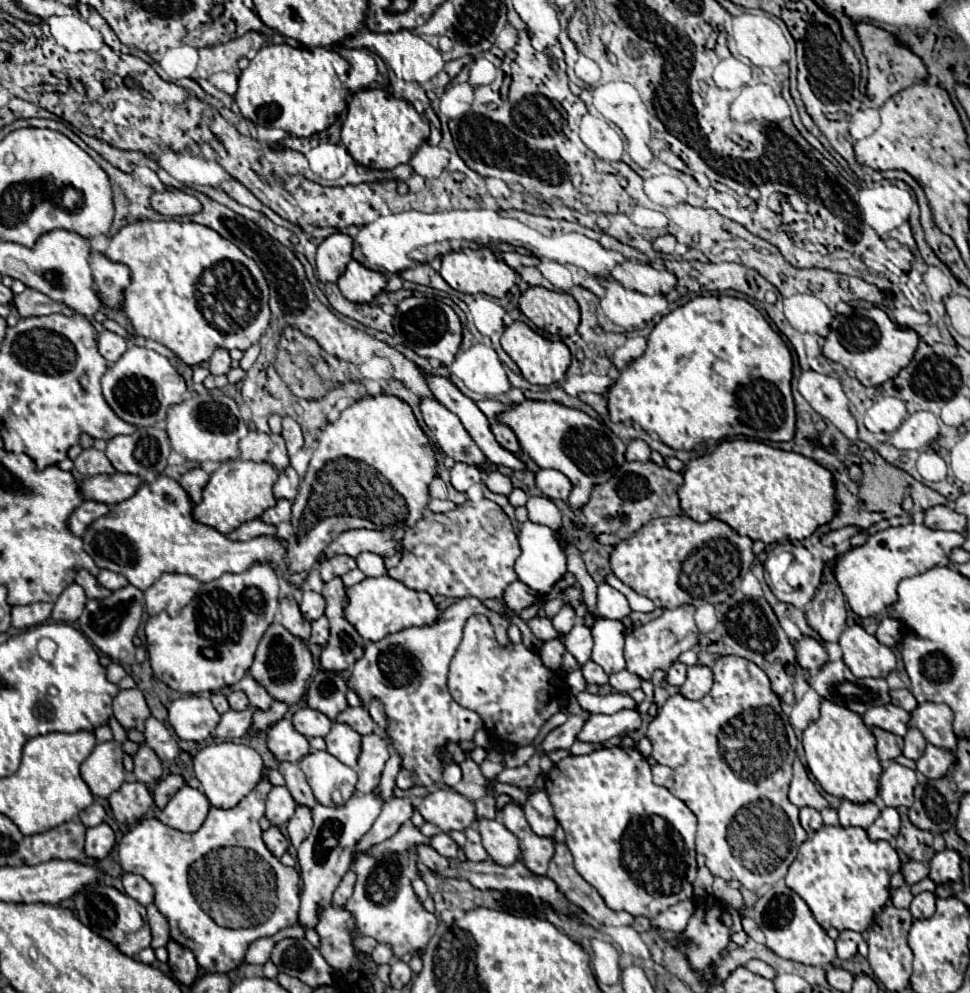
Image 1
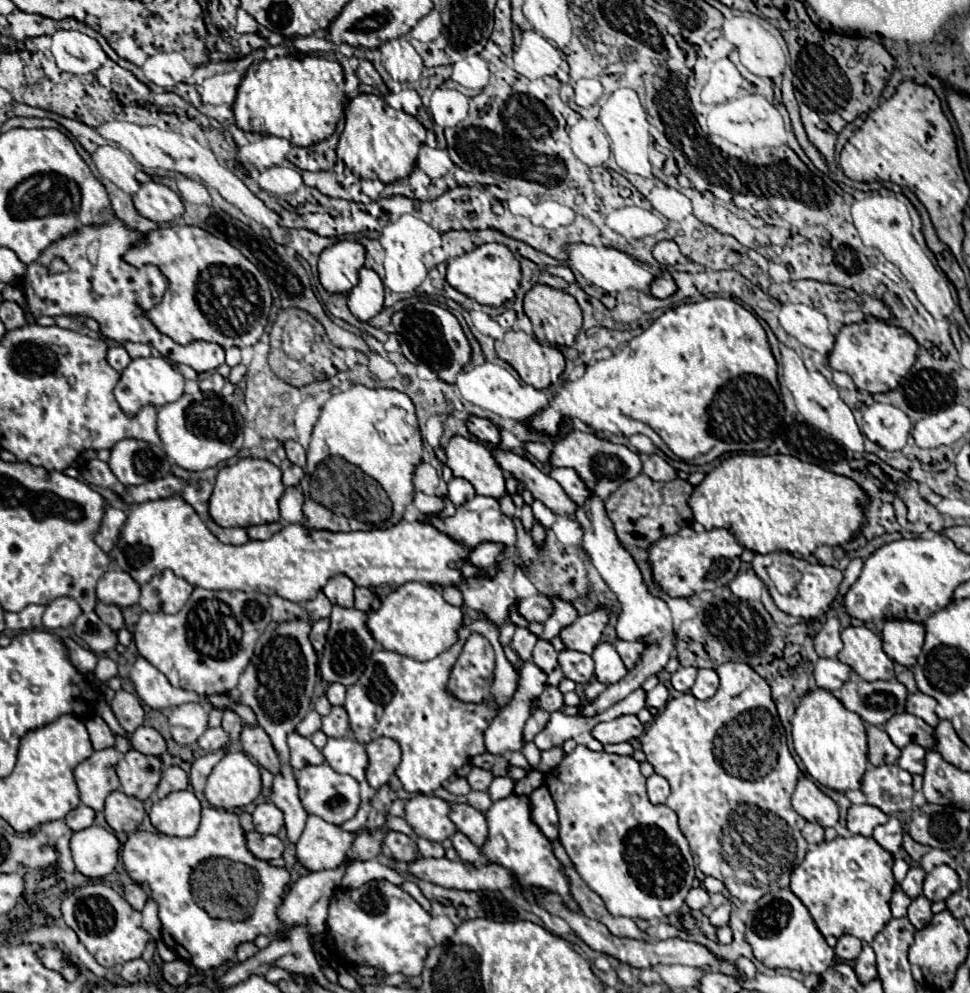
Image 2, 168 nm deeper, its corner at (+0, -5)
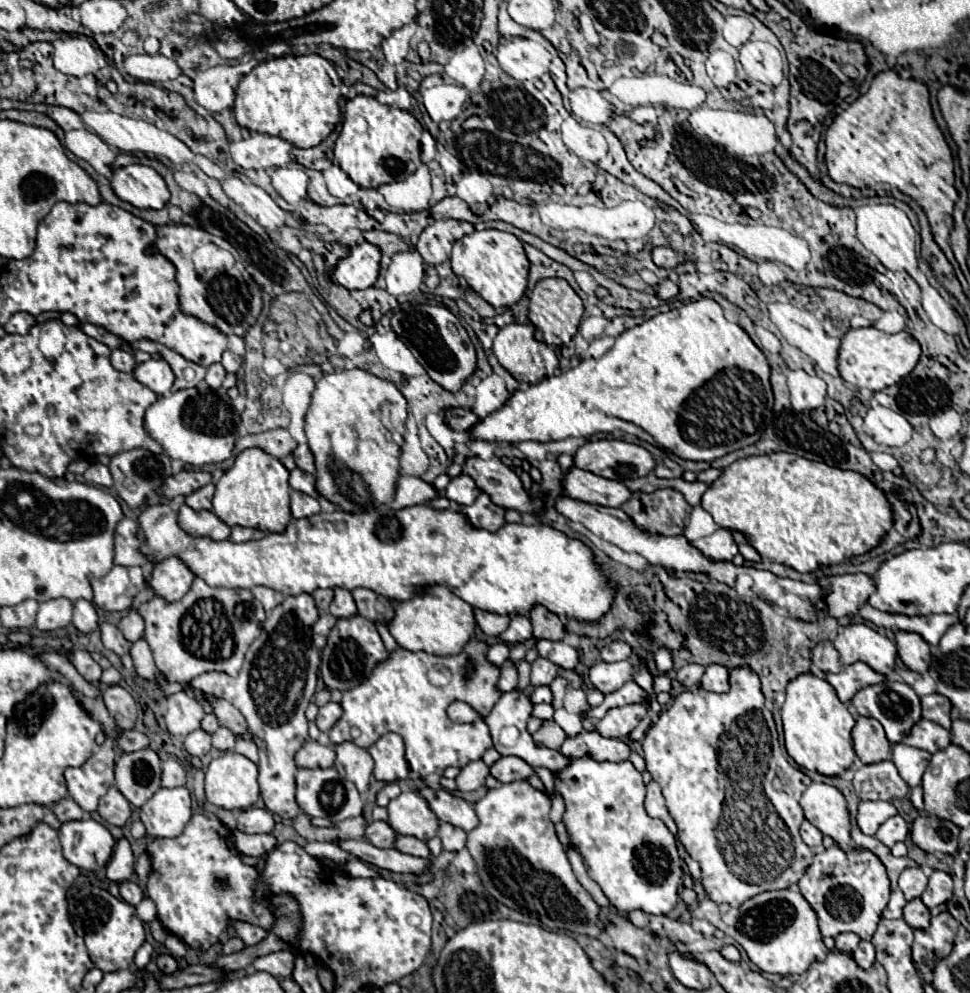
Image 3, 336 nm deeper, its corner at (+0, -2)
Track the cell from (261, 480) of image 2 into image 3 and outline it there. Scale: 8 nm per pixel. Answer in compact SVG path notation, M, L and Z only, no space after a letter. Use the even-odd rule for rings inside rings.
M245 449L235 459L235 465L217 481L213 513L229 527L243 525L263 533L283 533L293 519L289 509L289 471L263 449Z

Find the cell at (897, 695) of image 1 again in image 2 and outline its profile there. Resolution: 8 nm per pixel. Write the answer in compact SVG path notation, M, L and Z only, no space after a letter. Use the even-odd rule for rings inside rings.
M915 692L915 694L909 694L909 696L907 696L905 710L911 712L911 714L915 714L915 716L919 716L919 718L923 718L929 726L937 726L939 718L937 718L937 714L935 714L935 706L937 706L935 698L925 696L925 694L921 694L921 692Z

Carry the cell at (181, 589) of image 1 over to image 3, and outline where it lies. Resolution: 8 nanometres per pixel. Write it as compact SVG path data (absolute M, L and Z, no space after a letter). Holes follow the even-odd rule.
M167 557L153 569L151 587L165 601L179 601L193 583L193 573L179 561L179 557Z

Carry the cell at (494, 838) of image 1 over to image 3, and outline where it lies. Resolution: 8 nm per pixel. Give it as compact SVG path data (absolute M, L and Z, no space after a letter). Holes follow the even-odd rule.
M421 787L417 793L427 801L429 809L437 815L439 821L461 827L463 831L471 831L479 823L473 807L467 801L463 801L461 797L453 797L445 789L437 791L431 787Z

